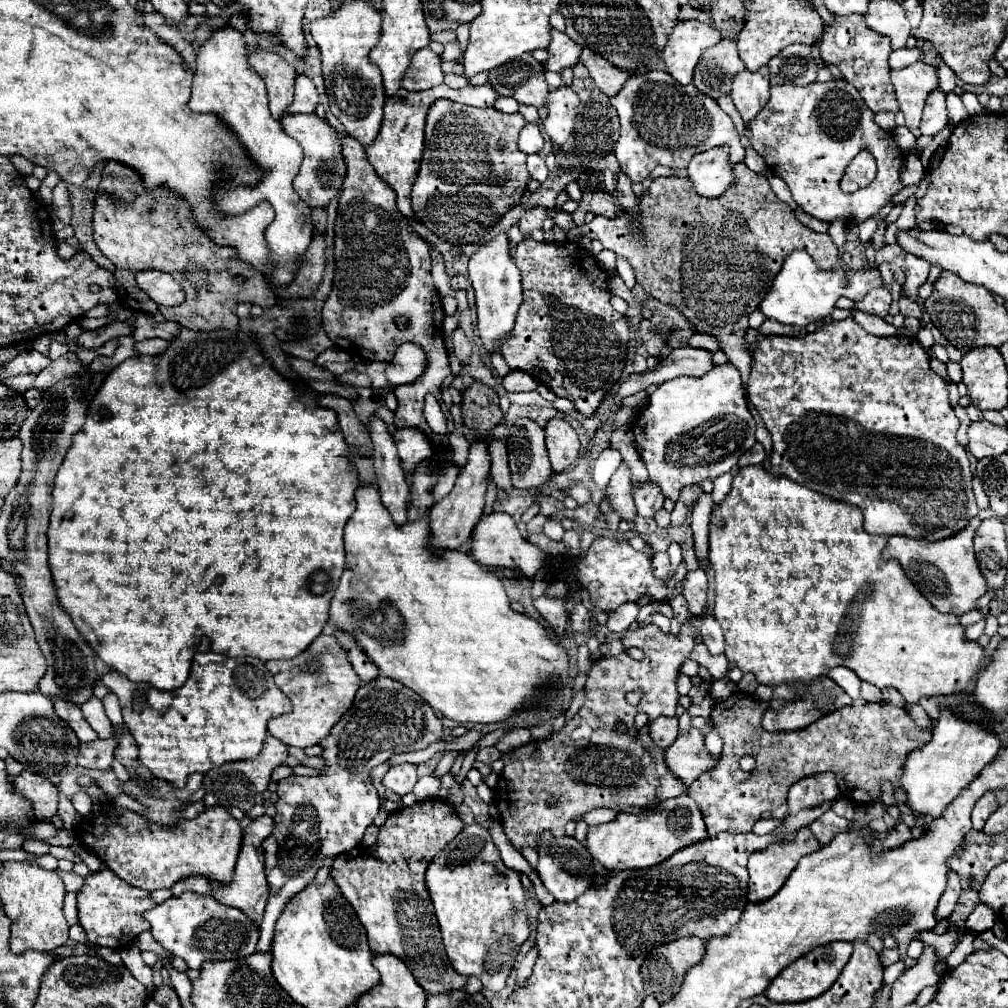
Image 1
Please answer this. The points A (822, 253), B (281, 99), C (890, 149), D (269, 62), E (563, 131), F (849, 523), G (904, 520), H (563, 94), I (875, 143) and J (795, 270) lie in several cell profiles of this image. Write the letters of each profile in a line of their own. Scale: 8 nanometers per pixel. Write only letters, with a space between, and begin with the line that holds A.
A
B D
C I
E H
F
G
J

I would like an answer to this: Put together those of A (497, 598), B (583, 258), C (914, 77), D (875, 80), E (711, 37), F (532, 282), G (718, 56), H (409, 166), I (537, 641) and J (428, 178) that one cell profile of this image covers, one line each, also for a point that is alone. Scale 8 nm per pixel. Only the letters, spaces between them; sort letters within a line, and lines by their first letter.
A I
B F
C
D
E
G
H
J

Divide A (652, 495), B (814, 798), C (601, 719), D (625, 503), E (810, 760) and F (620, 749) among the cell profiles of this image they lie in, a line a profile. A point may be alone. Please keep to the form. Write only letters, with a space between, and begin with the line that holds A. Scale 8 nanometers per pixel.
A
B
C F
D
E

